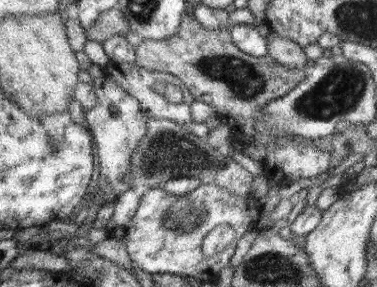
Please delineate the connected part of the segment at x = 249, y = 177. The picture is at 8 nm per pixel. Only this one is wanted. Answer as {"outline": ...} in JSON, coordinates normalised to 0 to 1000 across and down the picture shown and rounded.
{"outline":[[[395,408],[390,460],[353,530],[337,592],[321,624],[347,655],[432,652],[443,627],[467,617],[520,617],[536,638],[568,638],[623,679],[663,683],[663,648],[674,613],[642,575],[607,547],[594,523],[568,519],[549,481],[517,474],[493,439],[462,422]]]}

